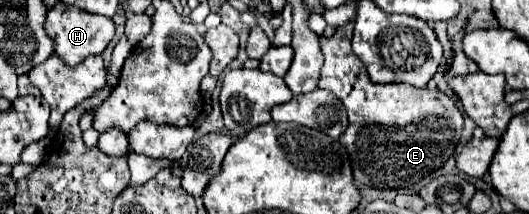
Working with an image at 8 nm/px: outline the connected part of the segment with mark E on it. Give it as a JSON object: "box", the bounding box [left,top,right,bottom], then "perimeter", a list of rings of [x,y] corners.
{"box":[319,25,463,189],"perimeter":[[[353,25],[339,27],[331,39],[321,39],[325,65],[319,87],[335,93],[349,113],[349,127],[339,141],[349,151],[353,177],[359,187],[399,189],[419,183],[439,169],[455,151],[463,117],[455,101],[439,89],[415,89],[403,83],[375,85],[367,77],[363,63],[351,51]]]}

